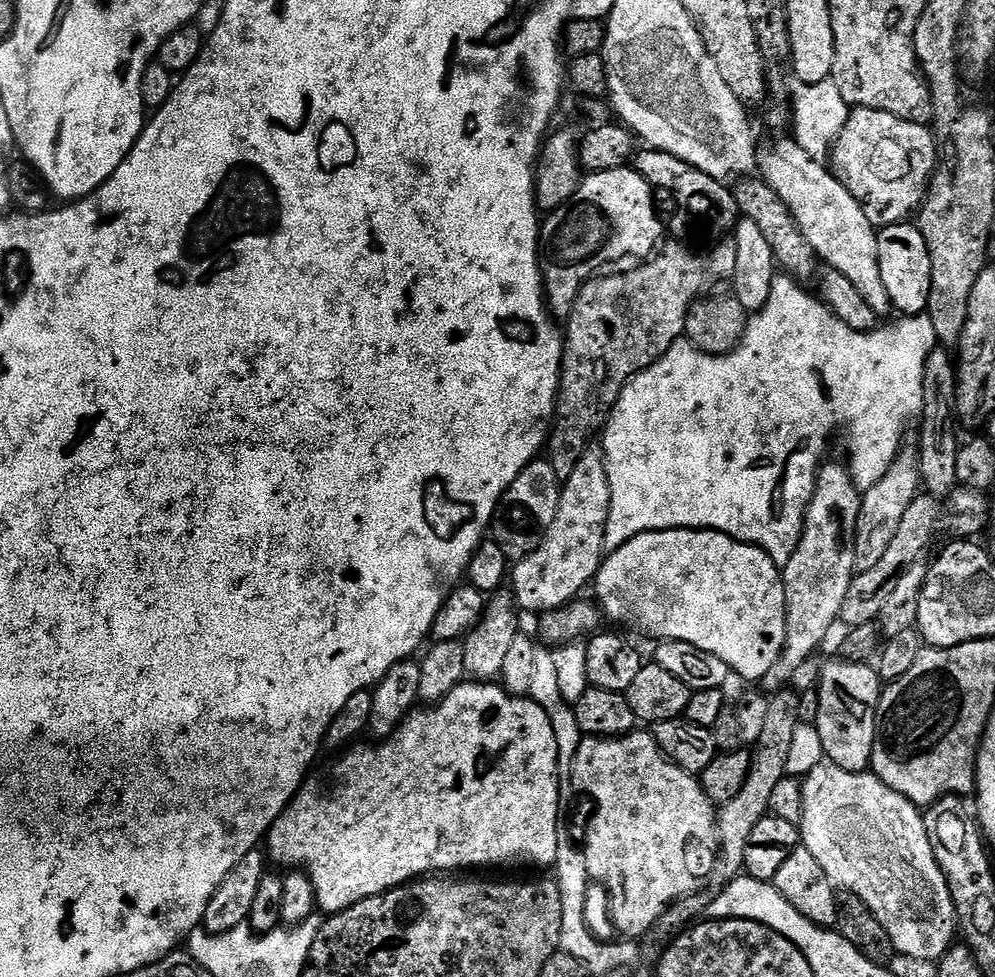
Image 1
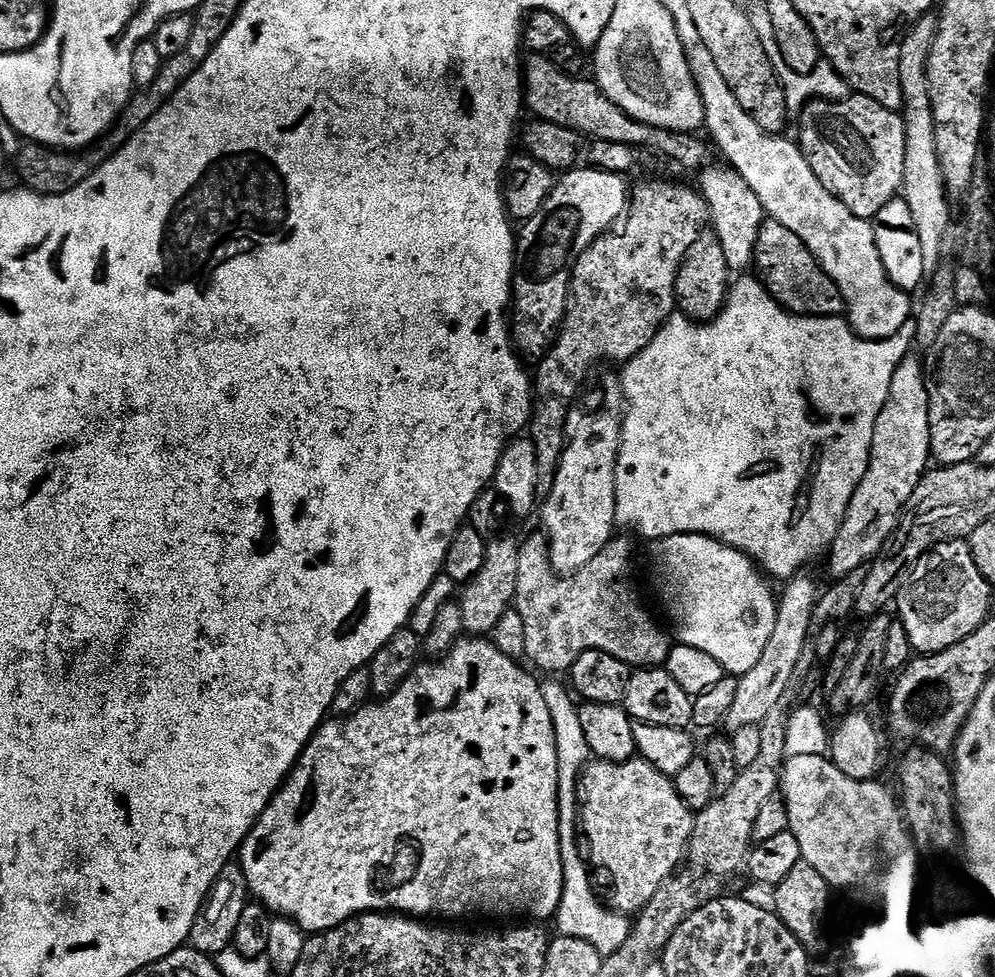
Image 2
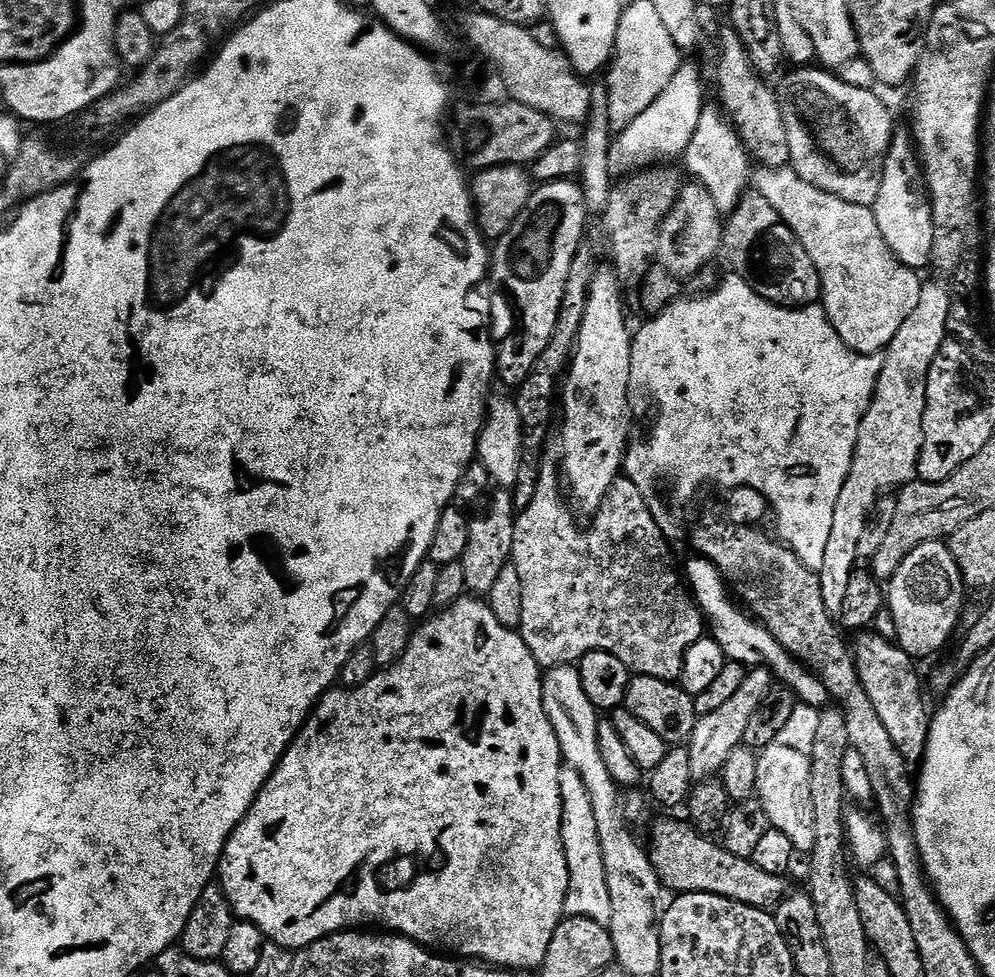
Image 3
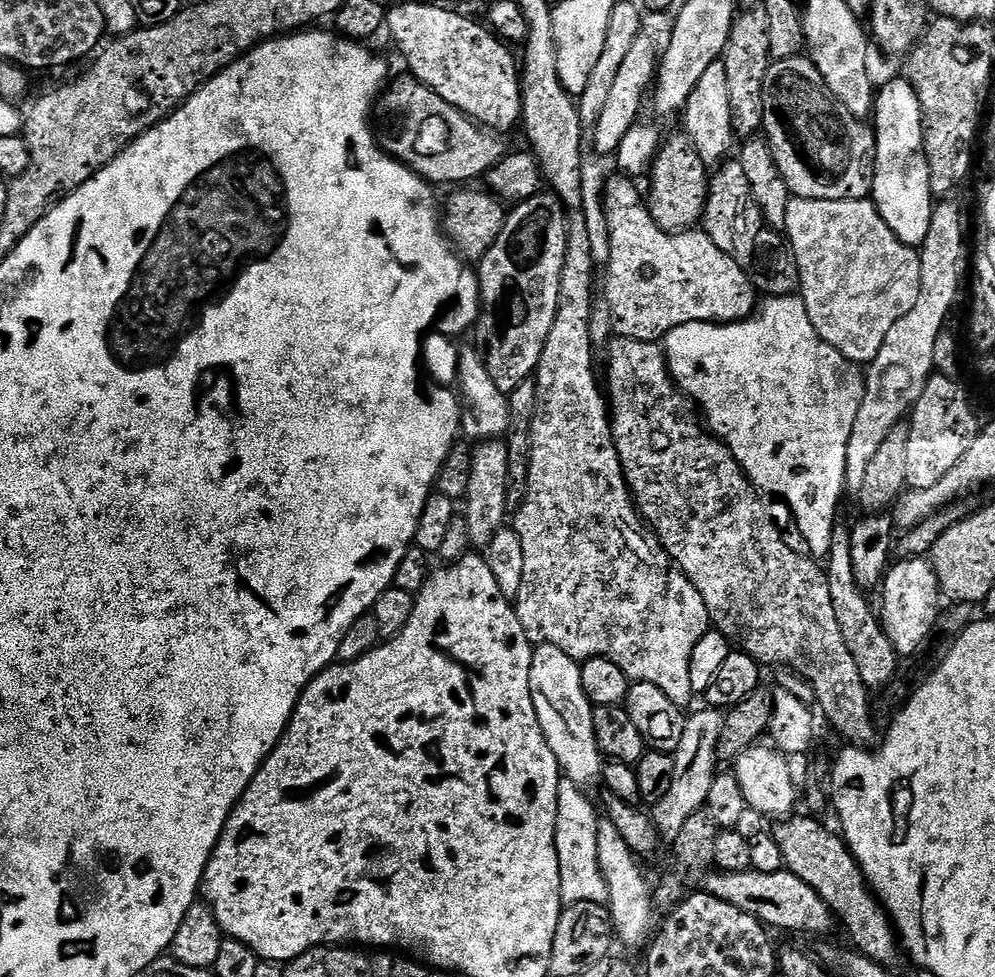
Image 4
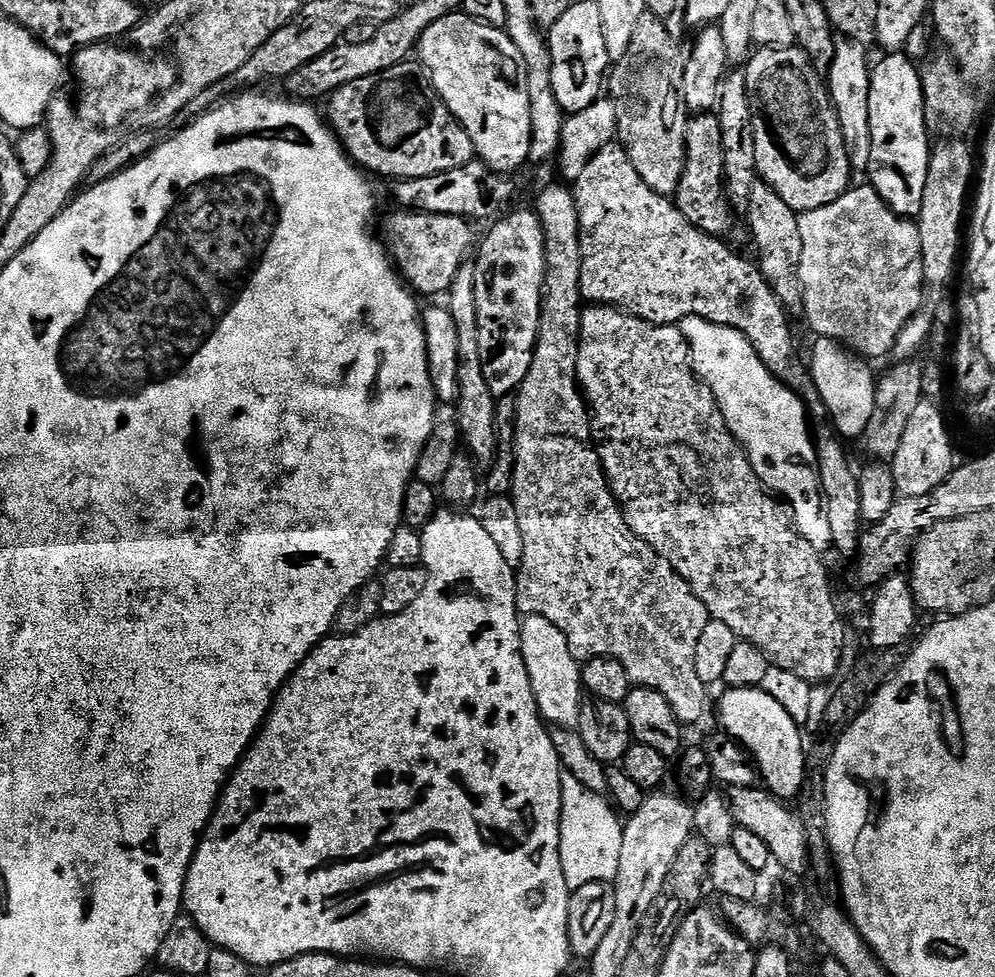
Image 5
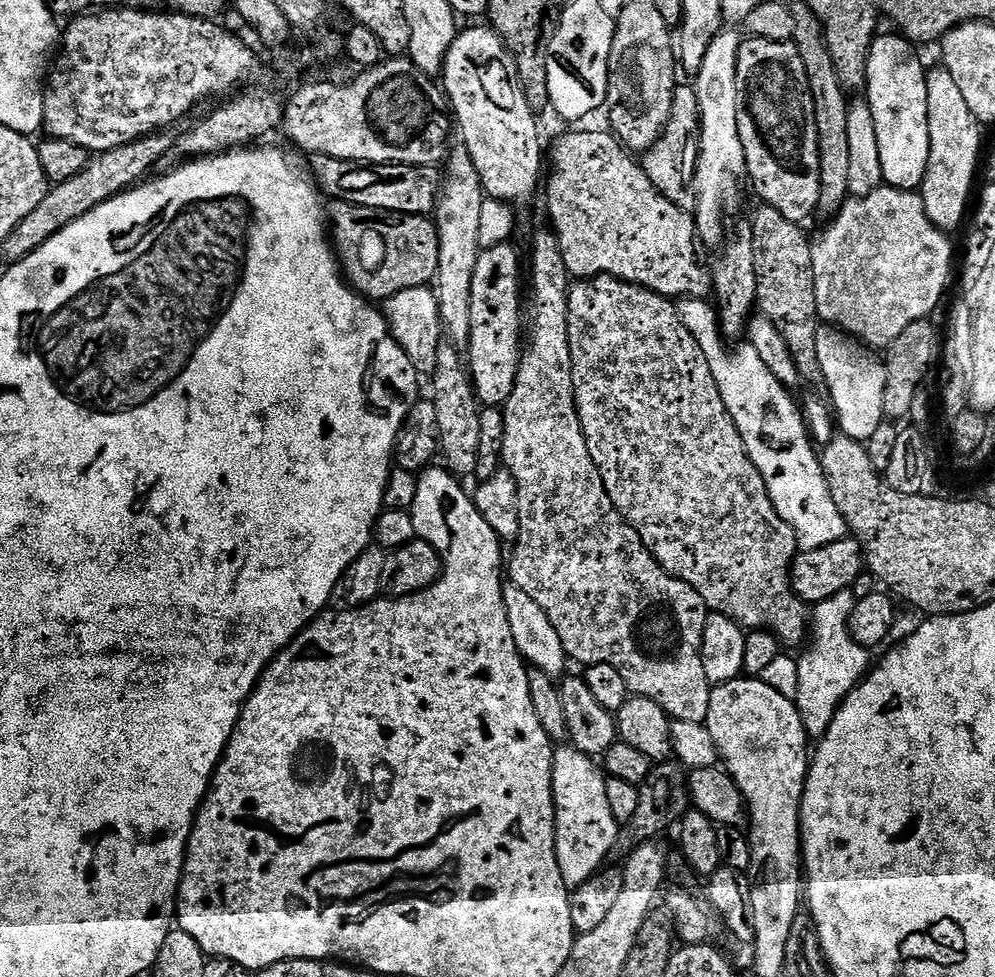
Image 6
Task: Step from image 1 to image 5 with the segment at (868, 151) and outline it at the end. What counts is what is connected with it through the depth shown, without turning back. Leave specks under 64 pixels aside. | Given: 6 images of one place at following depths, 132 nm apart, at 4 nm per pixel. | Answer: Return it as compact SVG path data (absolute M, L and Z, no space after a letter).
M798 46L790 48L757 47L749 55L743 69L750 106L754 114L754 134L758 146L758 166L756 171L763 183L770 185L797 214L830 206L853 183L854 169L846 142L842 136L842 126L838 114L828 95L825 77L816 71L810 58Z

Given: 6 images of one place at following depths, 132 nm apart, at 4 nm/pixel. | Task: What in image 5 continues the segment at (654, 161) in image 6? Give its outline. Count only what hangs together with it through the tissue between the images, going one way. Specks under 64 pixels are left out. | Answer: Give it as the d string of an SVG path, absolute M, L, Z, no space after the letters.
M696 114L689 119L684 173L674 203L686 222L690 222L698 230L717 238L728 238L731 234L737 217L732 205L728 203L728 195L724 192L724 150L719 115Z

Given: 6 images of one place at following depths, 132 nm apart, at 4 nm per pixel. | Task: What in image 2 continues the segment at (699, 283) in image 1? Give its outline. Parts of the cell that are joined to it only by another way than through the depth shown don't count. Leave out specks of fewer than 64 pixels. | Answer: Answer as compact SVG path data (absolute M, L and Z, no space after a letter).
M648 180L645 184L631 189L630 207L619 227L599 236L577 258L568 283L564 323L552 349L544 355L543 360L539 361L537 368L540 369L534 372L530 439L538 458L537 501L542 502L548 497L550 490L554 490L554 478L564 453L566 429L570 424L568 411L571 410L580 387L587 382L592 367L602 363L603 360L623 366L634 359L639 352L646 350L646 346L650 346L652 339L660 333L660 327L677 311L678 270L689 250L696 245L697 240L701 239L700 227L703 224L705 227L708 219L708 204L695 187L687 188L684 184L671 184L668 180Z

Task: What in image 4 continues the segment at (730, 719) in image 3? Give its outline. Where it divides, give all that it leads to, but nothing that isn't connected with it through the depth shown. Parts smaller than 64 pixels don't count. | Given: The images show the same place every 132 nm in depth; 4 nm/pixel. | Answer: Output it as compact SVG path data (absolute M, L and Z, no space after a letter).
M701 707L701 712L688 716L686 734L682 734L682 742L678 742L674 753L674 783L670 785L662 802L658 802L650 812L652 823L661 837L670 842L682 830L682 826L690 818L690 814L704 808L706 798L710 798L710 786L718 774L716 751L719 734L722 733L725 713L723 711Z

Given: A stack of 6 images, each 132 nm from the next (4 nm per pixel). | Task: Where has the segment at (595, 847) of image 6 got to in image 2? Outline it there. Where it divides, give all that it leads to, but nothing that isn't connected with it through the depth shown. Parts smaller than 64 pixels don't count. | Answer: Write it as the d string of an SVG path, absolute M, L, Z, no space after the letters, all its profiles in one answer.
M548 678L542 684L546 706L550 710L550 718L554 726L558 754L558 838L564 867L564 889L562 902L554 917L554 925L556 924L557 928L555 931L559 935L580 938L582 942L588 942L590 946L594 946L594 950L598 950L600 956L605 957L614 954L628 941L628 936L632 933L633 921L625 913L615 912L613 908L608 907L607 903L602 902L592 883L590 864L578 839L580 773L590 763L590 753L582 731L577 701L573 693L565 685L564 689L556 680L559 679Z

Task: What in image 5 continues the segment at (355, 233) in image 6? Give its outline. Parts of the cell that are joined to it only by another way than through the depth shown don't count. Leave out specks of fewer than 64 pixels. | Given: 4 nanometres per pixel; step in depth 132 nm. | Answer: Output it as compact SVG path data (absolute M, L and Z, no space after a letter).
M396 210L384 224L382 240L405 285L421 297L436 296L439 292L440 295L447 293L454 274L458 274L460 267L473 255L478 232L476 236L471 227L475 228L462 216Z

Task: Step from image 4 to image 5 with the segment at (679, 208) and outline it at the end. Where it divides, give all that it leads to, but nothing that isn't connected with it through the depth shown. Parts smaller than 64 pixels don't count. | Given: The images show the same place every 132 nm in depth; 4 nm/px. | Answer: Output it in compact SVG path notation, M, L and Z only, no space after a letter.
M646 14L638 22L634 30L634 39L626 54L615 57L606 76L606 92L614 102L616 111L616 131L618 143L626 150L634 170L638 170L638 178L650 186L660 196L675 197L684 173L686 158L686 130L690 113L686 106L686 94L682 94L682 85L686 82L684 73L685 49L680 49L676 36L667 28L661 17Z

